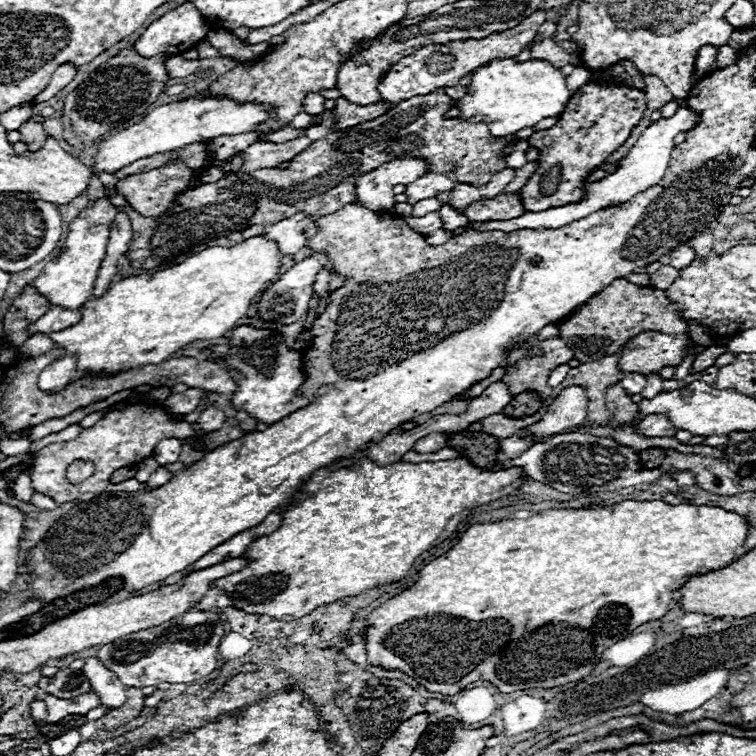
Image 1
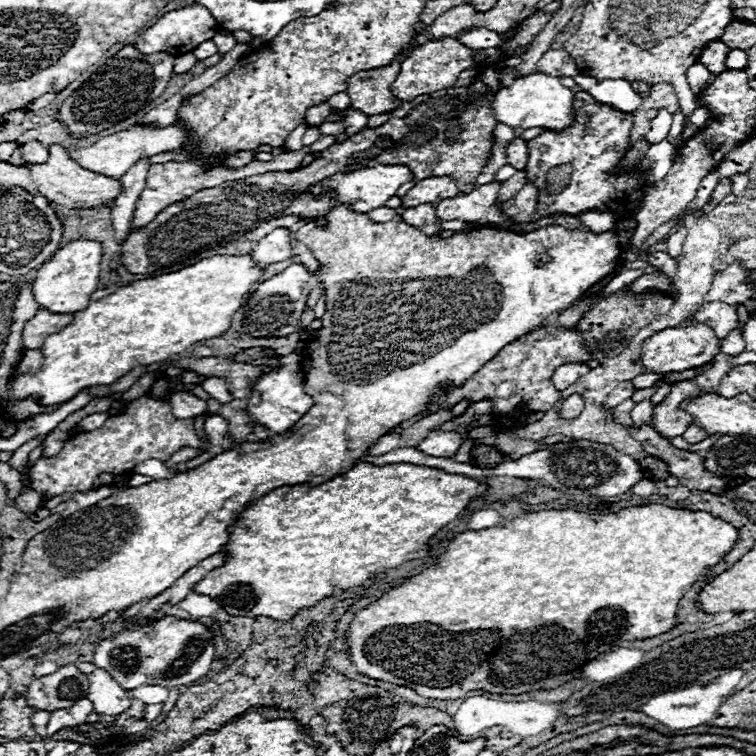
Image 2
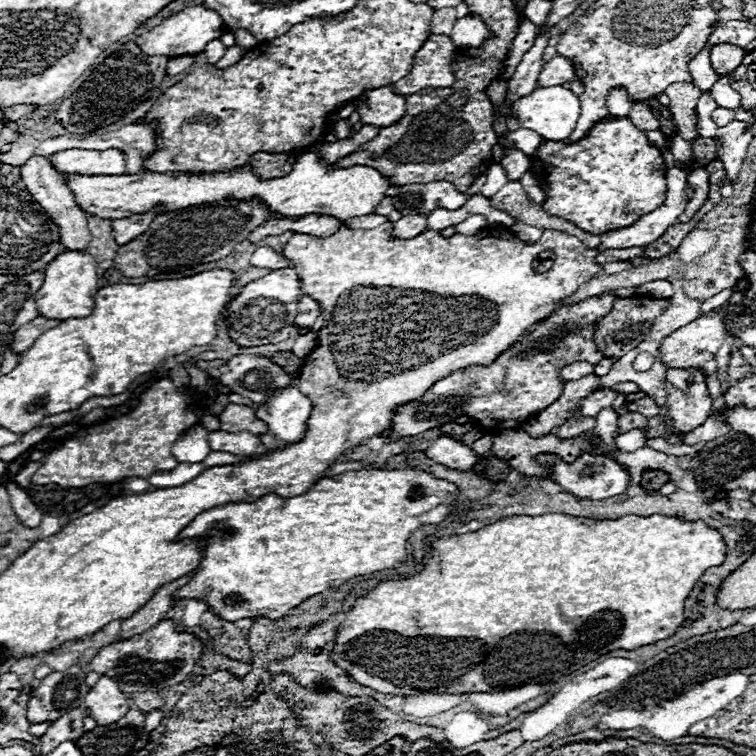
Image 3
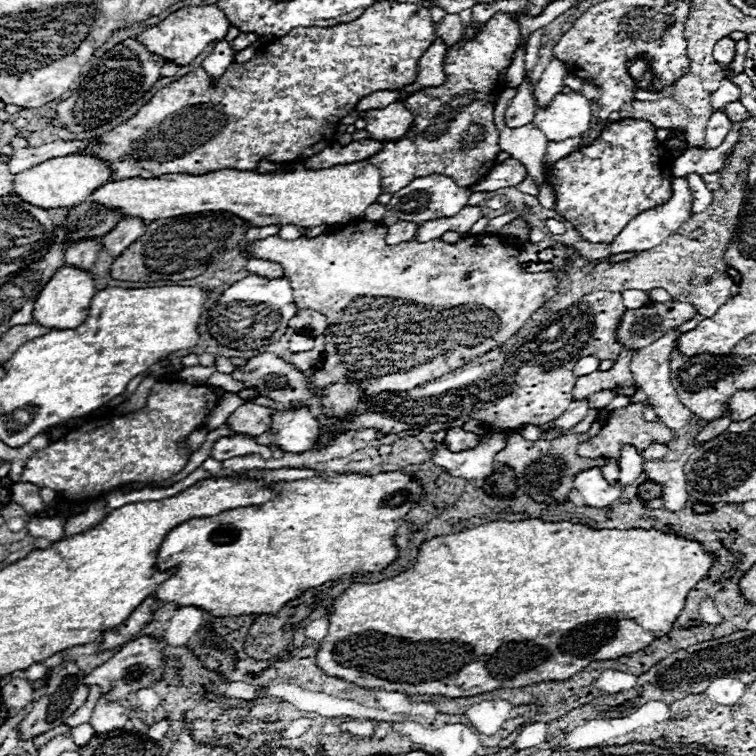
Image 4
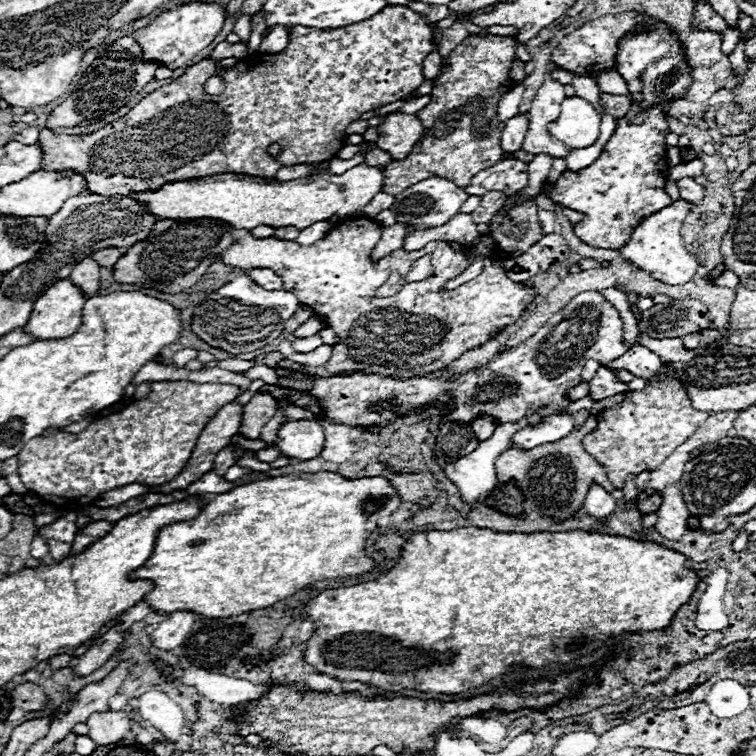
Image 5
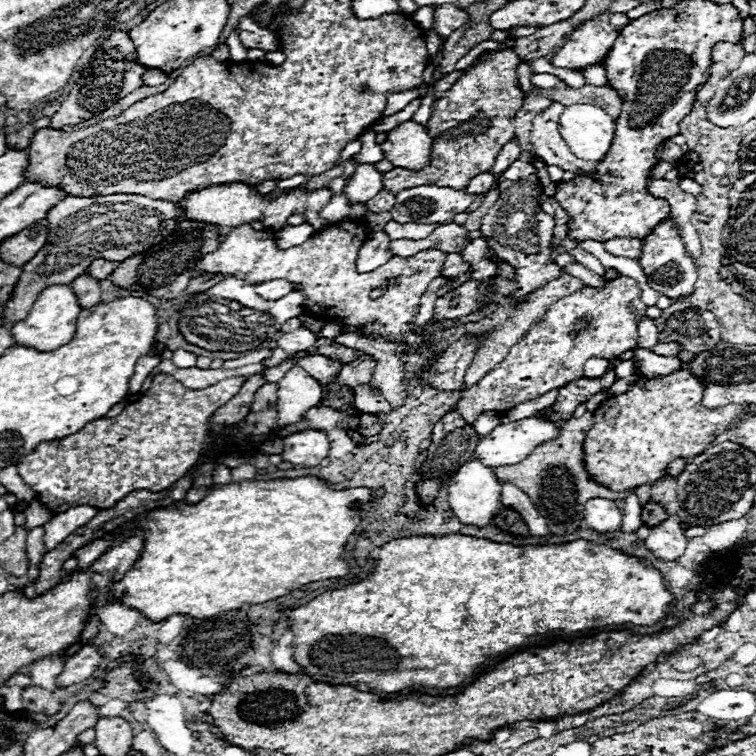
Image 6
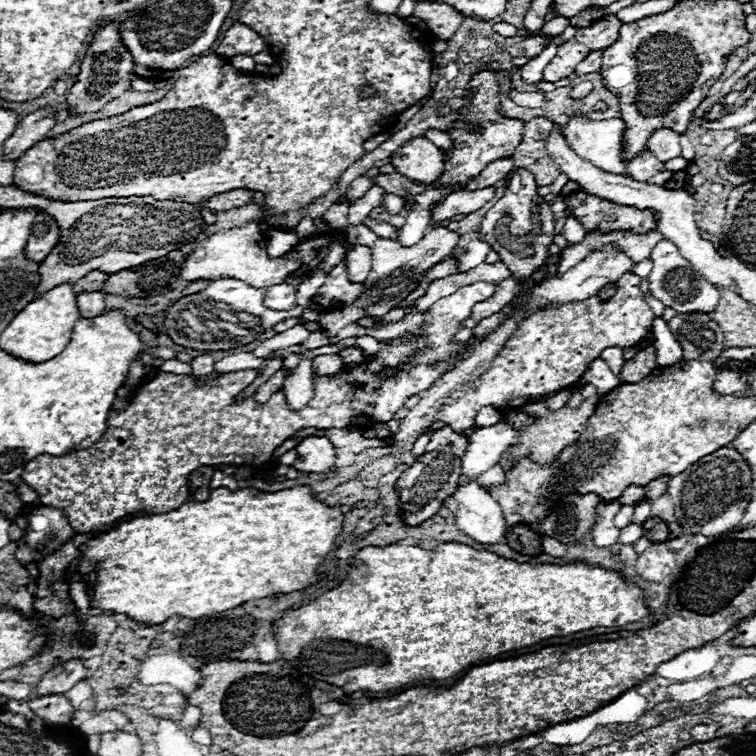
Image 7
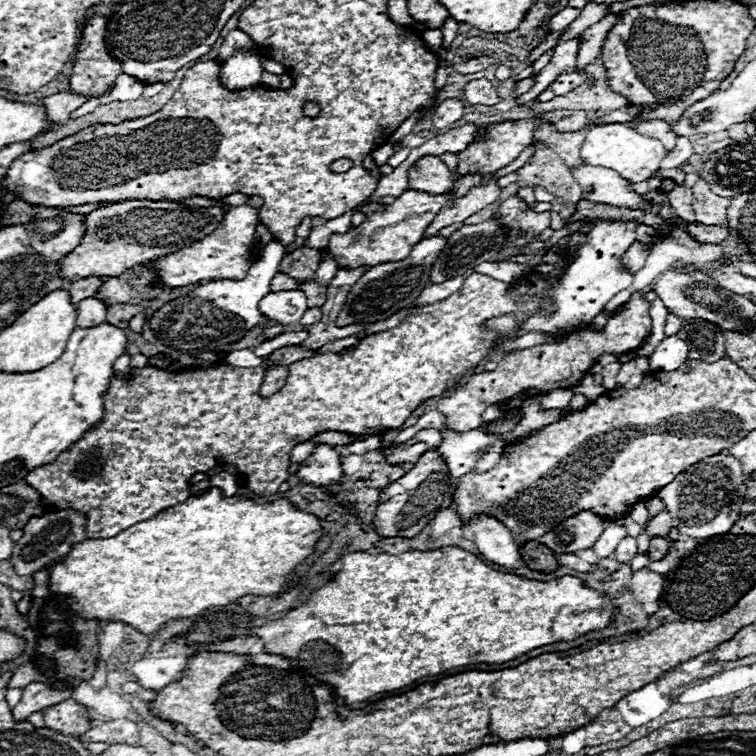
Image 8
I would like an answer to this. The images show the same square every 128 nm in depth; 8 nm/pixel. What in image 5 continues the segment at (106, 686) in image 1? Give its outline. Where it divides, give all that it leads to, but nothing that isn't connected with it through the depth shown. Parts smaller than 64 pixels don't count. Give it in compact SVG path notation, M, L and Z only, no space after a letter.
M118 710L118 712L102 712L102 714L92 714L88 720L88 728L90 728L90 738L98 744L98 746L108 746L108 744L116 744L120 740L126 738L126 732L130 730L130 718L126 712Z

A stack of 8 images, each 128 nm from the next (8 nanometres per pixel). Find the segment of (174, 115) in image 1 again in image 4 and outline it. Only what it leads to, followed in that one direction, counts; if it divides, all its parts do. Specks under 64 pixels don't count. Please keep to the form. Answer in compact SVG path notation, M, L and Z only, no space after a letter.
M70 154L70 156L46 160L46 162L38 164L36 168L16 174L14 184L12 184L12 194L20 196L20 200L24 200L32 206L44 208L44 210L68 208L68 206L74 206L74 204L86 200L90 196L90 192L94 192L98 188L98 184L104 184L108 178L110 178L110 170L100 160L82 156L82 154L80 156Z

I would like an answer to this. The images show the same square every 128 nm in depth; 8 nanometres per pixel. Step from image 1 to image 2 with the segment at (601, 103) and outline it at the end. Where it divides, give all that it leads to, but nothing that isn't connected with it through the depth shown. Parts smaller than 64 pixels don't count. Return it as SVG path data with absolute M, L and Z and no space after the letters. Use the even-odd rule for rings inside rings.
M578 92L574 98L576 120L564 132L542 132L534 140L528 142L530 160L526 166L526 178L536 184L540 190L538 198L538 214L568 214L578 216L582 212L612 212L616 218L632 216L650 188L646 176L634 169L620 171L620 161L630 146L630 128L632 128L632 114L618 112L606 104L598 104L592 100L590 94ZM556 166L570 166L570 182L564 192L550 192L548 190L548 172Z

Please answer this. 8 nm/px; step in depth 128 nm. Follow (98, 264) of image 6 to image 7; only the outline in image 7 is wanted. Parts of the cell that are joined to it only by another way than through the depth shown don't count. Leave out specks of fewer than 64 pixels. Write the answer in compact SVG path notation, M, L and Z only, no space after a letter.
M98 270L90 272L82 280L74 282L74 292L78 294L78 292L92 292L92 290L96 292L96 290L102 290L106 280L108 280L108 274L104 274L104 272L98 272Z

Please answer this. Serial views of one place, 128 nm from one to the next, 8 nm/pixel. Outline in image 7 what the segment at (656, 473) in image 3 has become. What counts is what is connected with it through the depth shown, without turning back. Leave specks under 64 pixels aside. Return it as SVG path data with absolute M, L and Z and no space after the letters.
M650 518L644 524L644 536L650 542L666 542L668 540L668 526L658 518Z

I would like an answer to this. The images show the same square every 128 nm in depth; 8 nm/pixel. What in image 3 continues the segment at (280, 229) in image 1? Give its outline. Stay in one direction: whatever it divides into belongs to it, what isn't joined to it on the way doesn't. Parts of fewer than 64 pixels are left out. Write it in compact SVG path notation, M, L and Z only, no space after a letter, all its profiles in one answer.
M262 246L262 248L258 248L258 250L252 254L250 264L256 266L256 268L268 268L268 270L288 268L288 266L278 266L276 262L280 262L280 260L282 260L282 256L280 256L276 250L272 250L272 248L268 248L268 246Z

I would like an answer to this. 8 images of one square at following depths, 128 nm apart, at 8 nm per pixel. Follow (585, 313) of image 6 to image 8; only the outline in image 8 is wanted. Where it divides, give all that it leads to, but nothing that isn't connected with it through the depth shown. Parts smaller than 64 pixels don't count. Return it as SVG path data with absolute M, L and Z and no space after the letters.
M634 292L630 302L620 308L620 312L608 318L608 324L602 332L592 332L590 328L574 330L564 338L556 340L554 344L542 344L526 350L516 350L502 356L502 362L494 372L474 374L462 388L458 388L452 396L440 400L438 410L446 414L448 426L456 432L478 430L482 426L482 412L490 404L498 404L510 400L520 392L548 392L556 388L572 388L584 374L596 364L598 356L602 354L624 354L638 348L644 338L652 330L650 306L648 302Z

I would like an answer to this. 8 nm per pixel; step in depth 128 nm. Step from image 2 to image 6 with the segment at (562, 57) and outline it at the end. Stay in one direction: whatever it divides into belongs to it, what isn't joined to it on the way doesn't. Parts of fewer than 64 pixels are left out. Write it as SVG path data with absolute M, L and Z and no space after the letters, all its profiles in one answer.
M552 104L546 112L534 118L534 128L530 136L534 150L548 166L558 166L564 172L574 172L576 176L590 176L594 174L596 164L576 158L558 132L558 120L562 112L562 104Z

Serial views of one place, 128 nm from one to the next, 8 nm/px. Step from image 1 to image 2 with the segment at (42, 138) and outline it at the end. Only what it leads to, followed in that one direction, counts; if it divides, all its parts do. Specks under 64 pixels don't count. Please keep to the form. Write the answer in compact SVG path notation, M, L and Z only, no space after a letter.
M28 142L22 146L22 164L42 164L48 160L48 150L40 142Z

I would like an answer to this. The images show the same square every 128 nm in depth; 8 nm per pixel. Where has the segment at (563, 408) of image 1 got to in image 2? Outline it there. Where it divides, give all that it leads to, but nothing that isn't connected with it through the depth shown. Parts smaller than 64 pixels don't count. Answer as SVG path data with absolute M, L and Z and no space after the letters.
M572 394L572 396L568 396L568 398L564 400L562 410L560 410L560 416L562 416L562 418L576 418L576 416L582 412L582 408L584 408L582 396Z

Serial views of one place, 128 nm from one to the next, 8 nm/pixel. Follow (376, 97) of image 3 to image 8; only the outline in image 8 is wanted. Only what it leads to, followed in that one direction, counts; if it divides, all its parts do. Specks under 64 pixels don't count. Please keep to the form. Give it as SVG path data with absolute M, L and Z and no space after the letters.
M426 156L410 168L410 188L438 196L440 192L452 192L454 176L440 158Z

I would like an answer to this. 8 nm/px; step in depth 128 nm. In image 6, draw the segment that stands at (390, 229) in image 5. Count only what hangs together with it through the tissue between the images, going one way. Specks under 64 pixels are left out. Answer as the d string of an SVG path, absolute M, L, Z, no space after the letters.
M384 232L370 234L366 244L362 244L362 248L358 252L356 270L372 272L374 268L380 268L382 264L386 264L386 260L392 258L392 254L388 252L388 244L390 244L390 238Z

